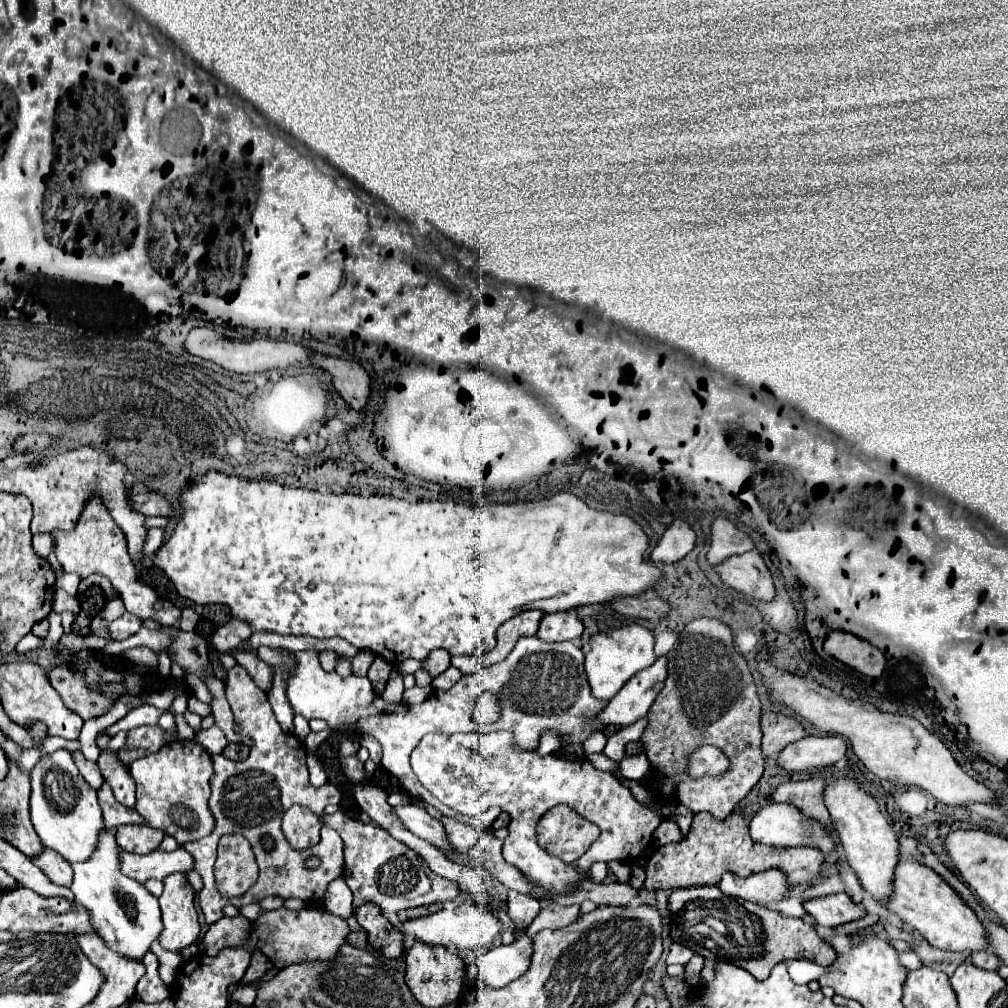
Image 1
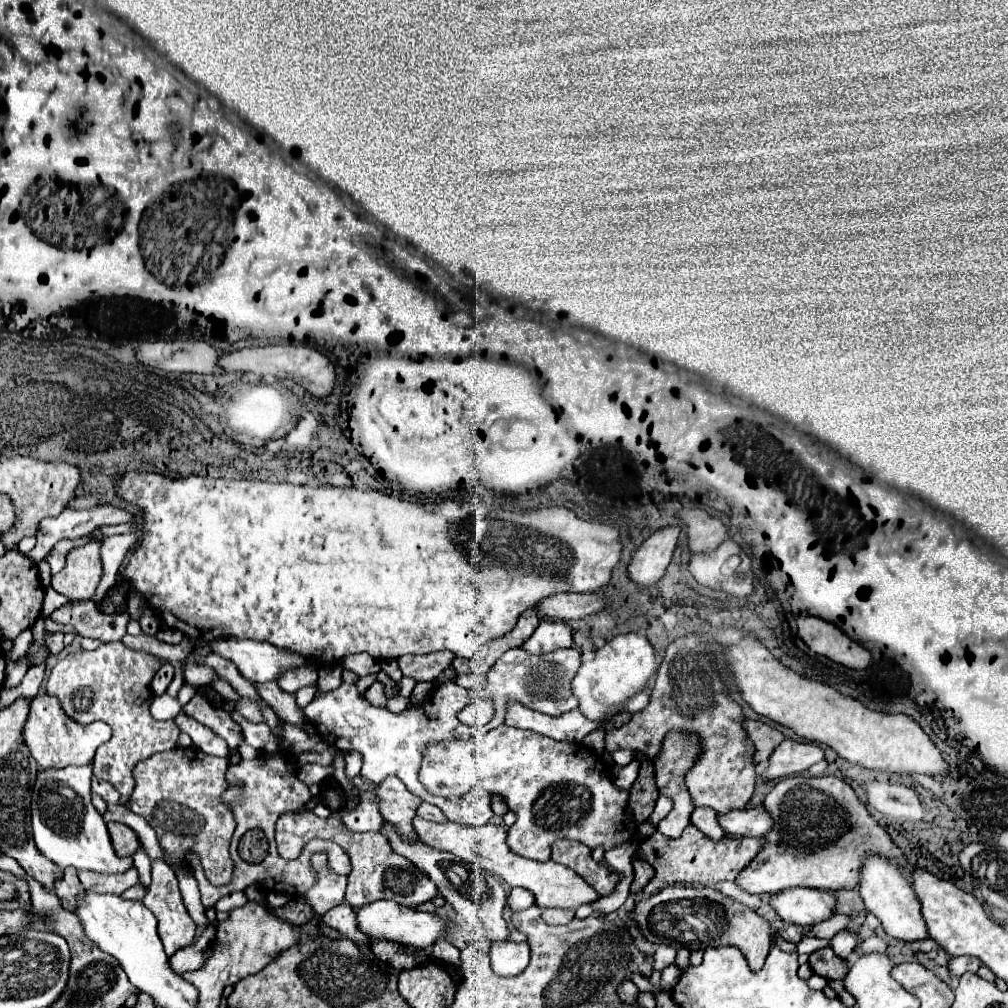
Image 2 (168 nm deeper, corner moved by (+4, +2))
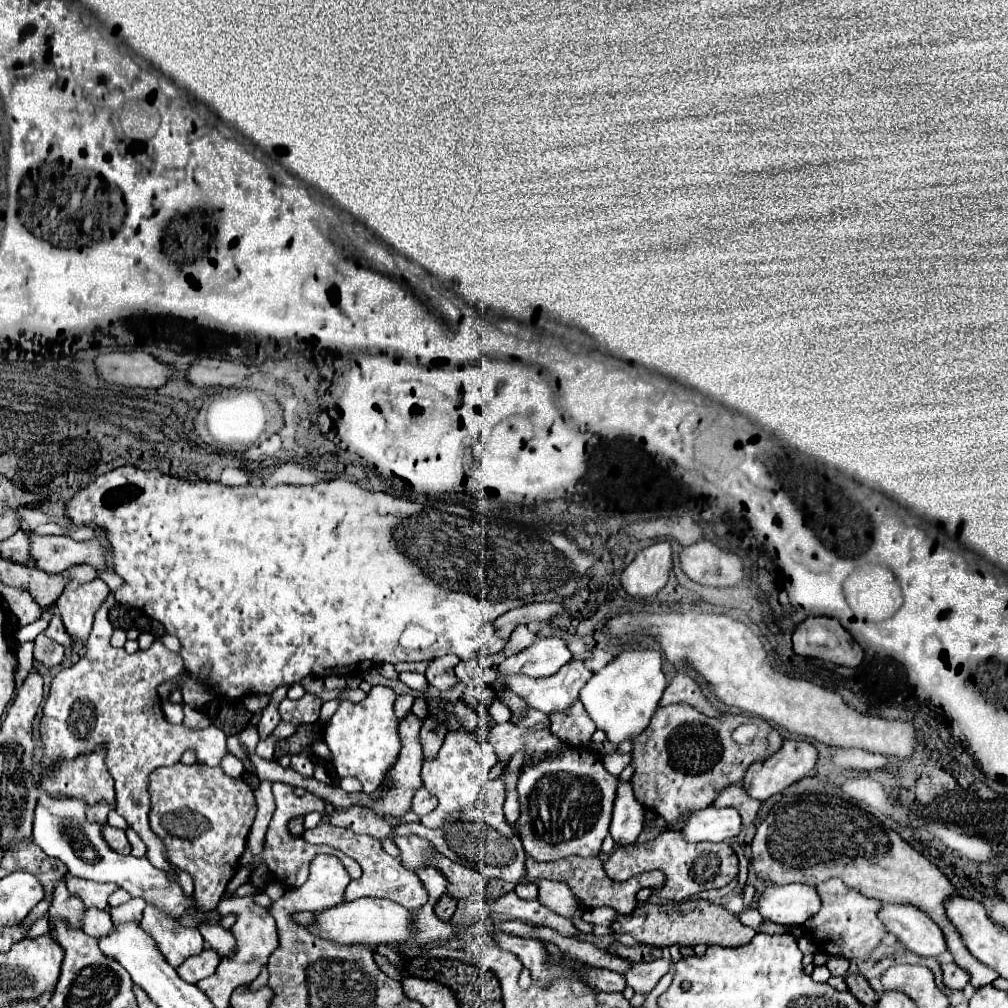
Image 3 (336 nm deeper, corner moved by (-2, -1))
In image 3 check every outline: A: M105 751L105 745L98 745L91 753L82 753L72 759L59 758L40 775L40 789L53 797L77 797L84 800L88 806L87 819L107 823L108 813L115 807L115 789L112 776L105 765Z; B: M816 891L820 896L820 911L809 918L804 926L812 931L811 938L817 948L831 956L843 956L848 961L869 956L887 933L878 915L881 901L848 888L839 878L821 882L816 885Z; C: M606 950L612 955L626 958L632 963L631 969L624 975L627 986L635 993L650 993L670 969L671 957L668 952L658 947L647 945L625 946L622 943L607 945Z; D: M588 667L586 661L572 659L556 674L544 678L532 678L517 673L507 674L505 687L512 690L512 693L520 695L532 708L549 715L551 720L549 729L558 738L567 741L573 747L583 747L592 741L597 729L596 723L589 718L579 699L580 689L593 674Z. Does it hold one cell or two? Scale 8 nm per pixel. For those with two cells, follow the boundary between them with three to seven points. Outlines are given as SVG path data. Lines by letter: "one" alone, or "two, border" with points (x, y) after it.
A: two, border (88, 806), (92, 802), (105, 800), (113, 807)
B: one
C: two, border (664, 950), (656, 959), (632, 963)
D: two, border (578, 699), (563, 711), (554, 712), (549, 715)

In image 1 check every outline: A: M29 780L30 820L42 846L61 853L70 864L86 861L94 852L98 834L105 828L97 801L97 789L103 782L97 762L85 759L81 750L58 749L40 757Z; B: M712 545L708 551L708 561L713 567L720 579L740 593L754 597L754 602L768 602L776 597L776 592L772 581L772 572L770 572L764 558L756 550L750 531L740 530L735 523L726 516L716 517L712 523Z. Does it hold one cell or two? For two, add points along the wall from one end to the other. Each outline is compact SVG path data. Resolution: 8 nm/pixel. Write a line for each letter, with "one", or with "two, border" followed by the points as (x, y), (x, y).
A: two, border (73, 752), (73, 759), (81, 776), (96, 790)
B: two, border (755, 548), (729, 556), (716, 565)

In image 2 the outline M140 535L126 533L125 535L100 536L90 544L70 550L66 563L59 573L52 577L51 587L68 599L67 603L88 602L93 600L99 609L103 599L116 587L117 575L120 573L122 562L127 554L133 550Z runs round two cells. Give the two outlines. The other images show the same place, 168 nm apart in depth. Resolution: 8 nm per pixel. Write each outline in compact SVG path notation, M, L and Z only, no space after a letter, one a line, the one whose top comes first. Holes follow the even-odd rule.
M132 532L126 533L125 535L116 534L109 537L98 537L99 558L102 563L103 573L93 597L93 603L95 603L97 609L103 603L105 596L116 587L116 578L120 570L122 570L122 562L127 557L127 554L133 550L139 538L140 535L138 533L133 534Z
M96 540L70 550L63 569L52 577L51 587L64 595L67 603L88 602L93 600L102 573Z

